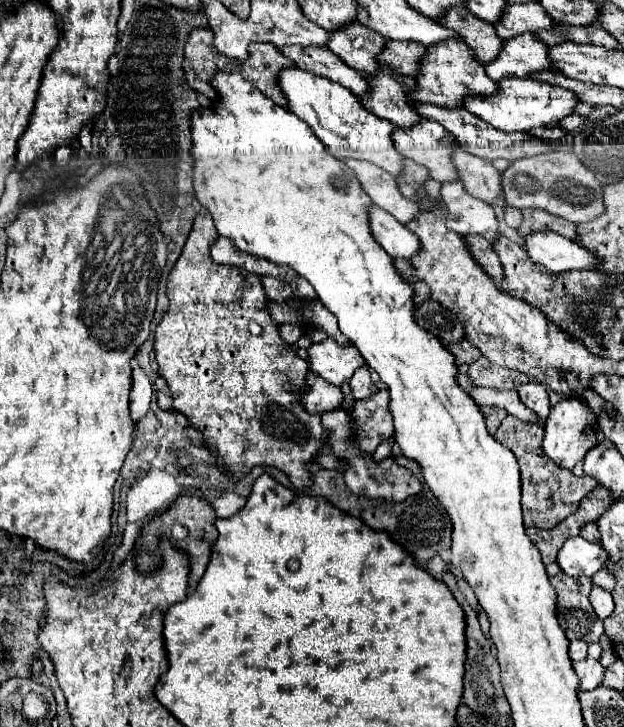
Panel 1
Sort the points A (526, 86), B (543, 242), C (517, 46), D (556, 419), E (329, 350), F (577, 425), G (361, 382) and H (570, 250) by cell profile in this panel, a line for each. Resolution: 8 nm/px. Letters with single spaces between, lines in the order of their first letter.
A
B H
C
D F
E
G

